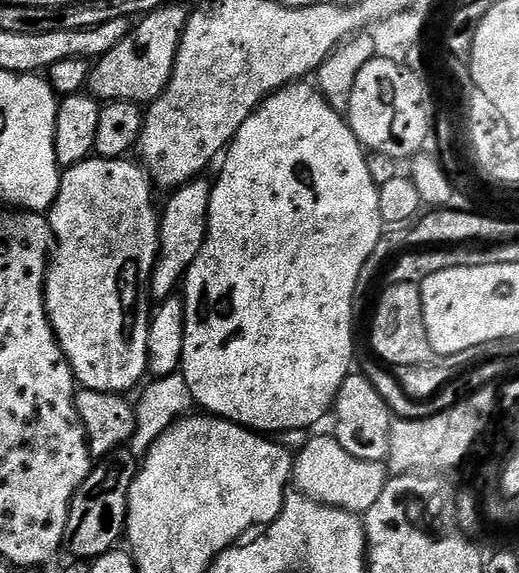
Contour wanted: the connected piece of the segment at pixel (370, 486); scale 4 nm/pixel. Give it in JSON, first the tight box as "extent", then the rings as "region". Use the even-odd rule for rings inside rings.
{"extent":[291,436,390,516],"region":[[[312,436],[295,455],[291,481],[305,494],[305,499],[320,502],[323,506],[349,510],[351,514],[363,516],[368,513],[370,508],[374,508],[374,500],[378,500],[378,496],[382,496],[384,485],[388,483],[389,477],[390,471],[384,462],[358,460],[358,456],[350,456],[350,452],[346,452],[346,448],[342,448],[342,444],[338,444],[338,440],[334,436],[328,436],[328,438]]]}

